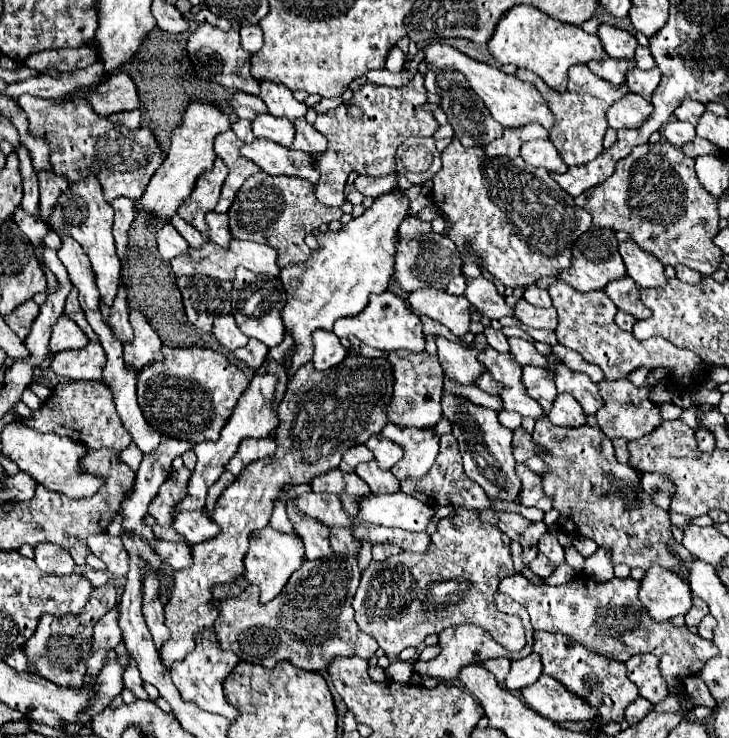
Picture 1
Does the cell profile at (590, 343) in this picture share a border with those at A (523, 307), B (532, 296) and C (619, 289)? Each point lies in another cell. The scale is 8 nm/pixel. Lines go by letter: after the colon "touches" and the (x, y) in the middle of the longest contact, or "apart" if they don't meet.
A: touches (557, 316)
B: touches (550, 296)
C: touches (610, 299)

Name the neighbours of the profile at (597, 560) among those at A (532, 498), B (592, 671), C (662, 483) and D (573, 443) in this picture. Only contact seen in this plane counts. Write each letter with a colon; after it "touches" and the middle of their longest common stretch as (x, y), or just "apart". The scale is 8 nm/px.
A: apart
B: apart
C: apart
D: touches (611, 553)

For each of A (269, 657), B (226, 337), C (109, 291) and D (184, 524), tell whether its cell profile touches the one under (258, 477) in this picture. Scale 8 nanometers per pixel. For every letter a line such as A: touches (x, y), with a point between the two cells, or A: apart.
A: touches (218, 614)
B: apart
C: apart
D: touches (211, 537)

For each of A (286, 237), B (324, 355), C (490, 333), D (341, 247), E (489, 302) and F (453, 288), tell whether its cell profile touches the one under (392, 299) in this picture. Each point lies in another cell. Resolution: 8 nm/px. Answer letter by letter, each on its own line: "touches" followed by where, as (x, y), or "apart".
A: apart
B: touches (335, 334)
C: apart
D: touches (361, 311)
E: apart
F: apart

